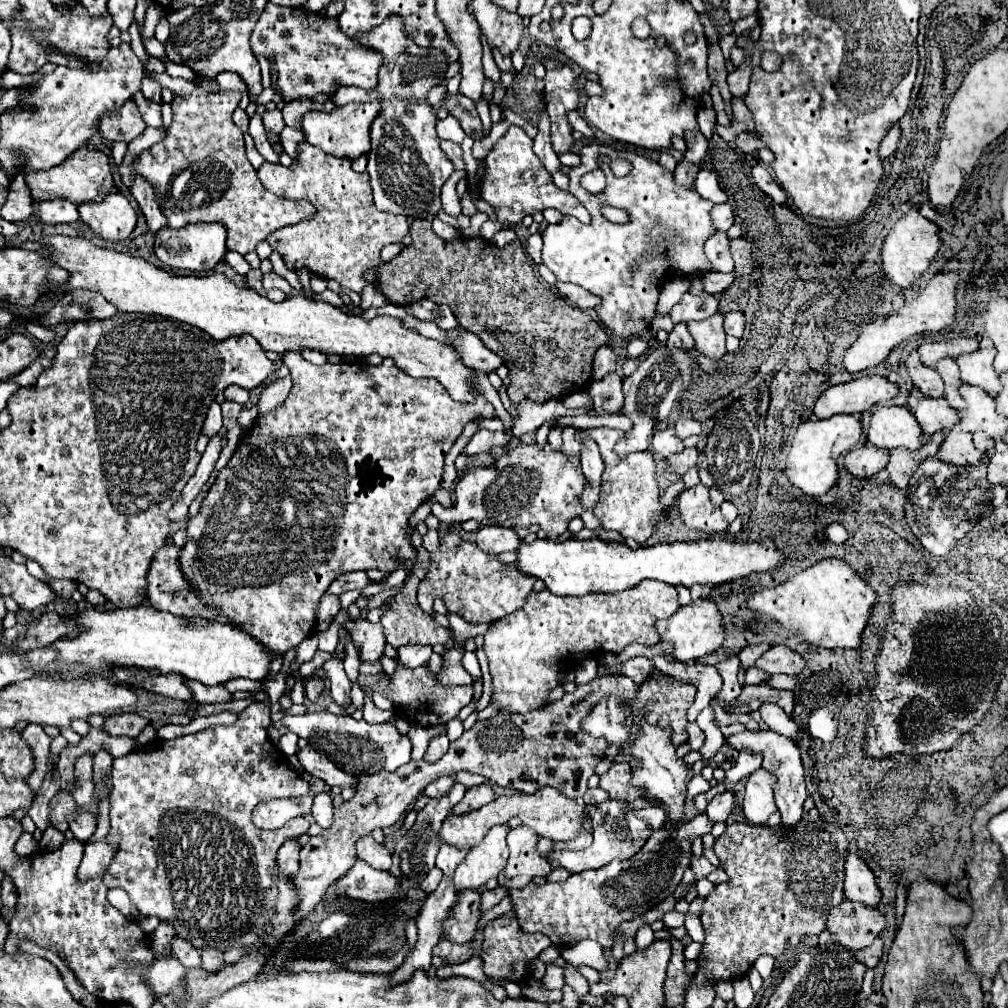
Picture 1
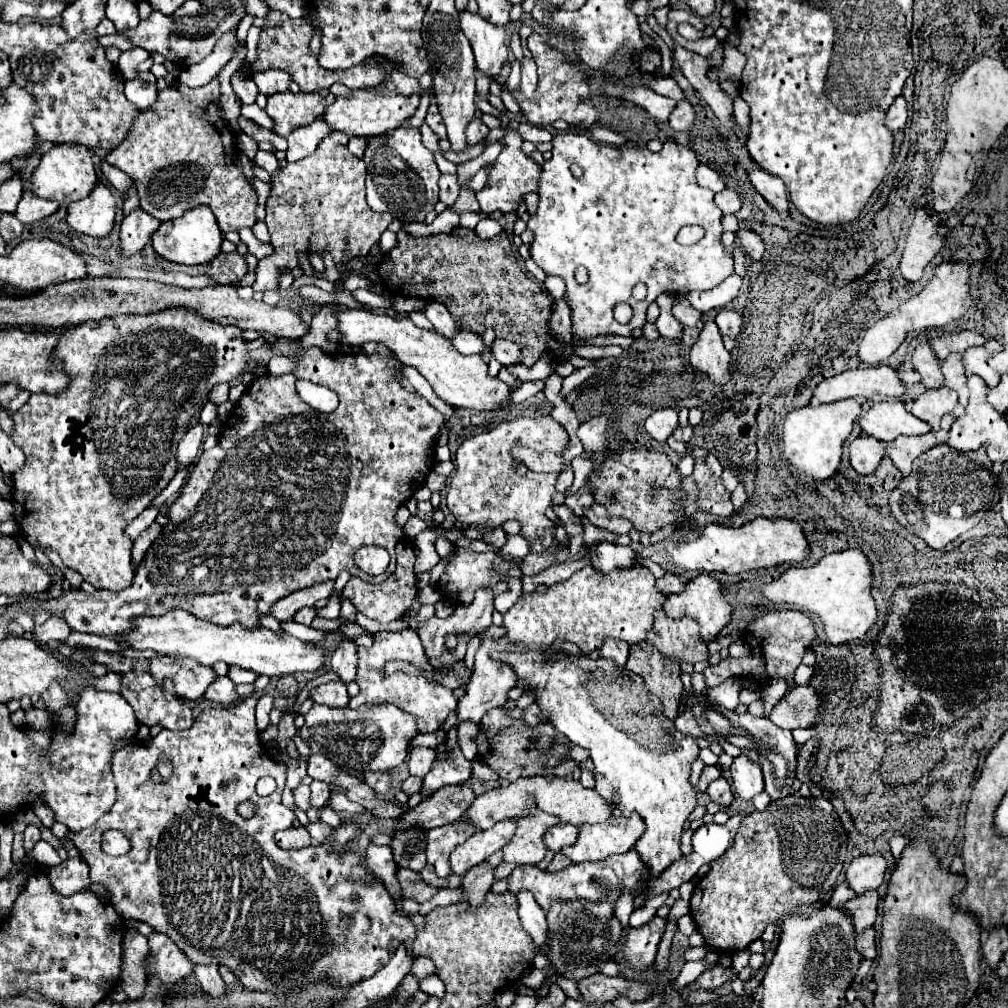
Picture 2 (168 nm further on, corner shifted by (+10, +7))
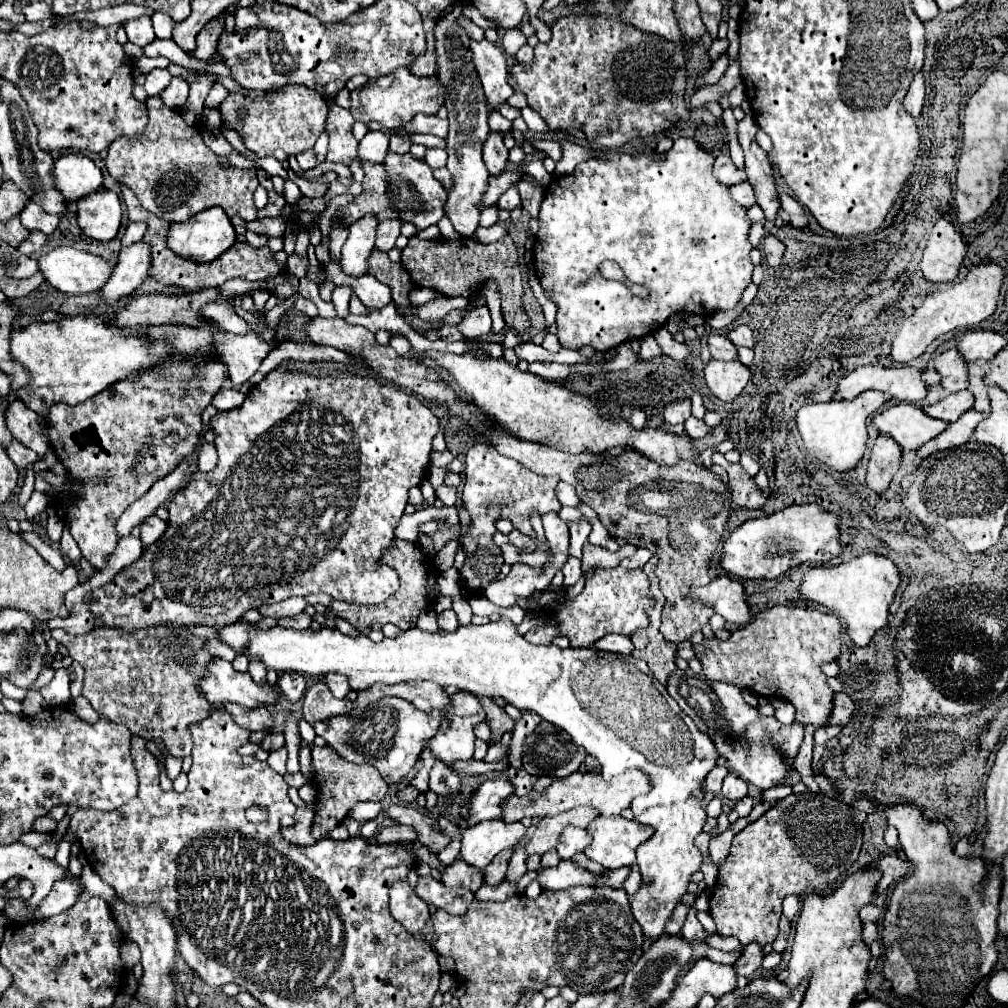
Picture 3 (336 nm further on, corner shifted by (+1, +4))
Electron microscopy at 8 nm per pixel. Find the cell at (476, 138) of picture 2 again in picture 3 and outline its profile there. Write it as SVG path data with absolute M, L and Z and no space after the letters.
M490 133L488 141L484 143L484 163L492 177L498 177L506 169L508 149L504 147L500 133Z

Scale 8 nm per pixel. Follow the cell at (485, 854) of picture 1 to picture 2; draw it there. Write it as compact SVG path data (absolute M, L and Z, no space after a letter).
M501 820L493 828L475 832L469 836L461 846L457 846L451 854L451 870L457 876L463 876L469 868L485 862L493 852L501 850L513 836L515 832L515 822L511 820Z

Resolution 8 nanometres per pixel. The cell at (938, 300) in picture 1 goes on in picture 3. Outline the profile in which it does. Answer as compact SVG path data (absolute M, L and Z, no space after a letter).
M988 263L988 265L978 265L974 269L968 271L968 275L964 277L964 281L954 283L954 287L946 289L946 291L936 291L932 295L928 295L922 303L922 307L908 317L908 321L904 323L904 327L898 331L898 335L892 341L892 359L896 363L906 365L908 361L924 355L926 347L938 339L940 335L954 331L956 327L966 327L966 325L976 325L984 319L988 319L998 305L998 297L1000 297L1000 287L1002 287L1002 279L1004 279L1004 269L996 263Z

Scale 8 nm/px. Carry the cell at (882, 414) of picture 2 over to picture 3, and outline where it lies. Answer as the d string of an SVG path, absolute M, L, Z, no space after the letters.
M898 403L878 413L872 423L880 433L890 435L902 449L920 449L946 429L946 421L926 415L920 407Z

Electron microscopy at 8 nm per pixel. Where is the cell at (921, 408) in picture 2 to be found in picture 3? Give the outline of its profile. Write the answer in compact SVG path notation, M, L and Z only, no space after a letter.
M964 389L964 391L958 391L958 393L950 393L946 395L940 403L936 405L930 405L930 403L924 403L922 409L924 413L928 413L930 417L936 417L936 419L944 419L948 423L954 423L962 413L966 413L970 407L974 405L974 395Z

